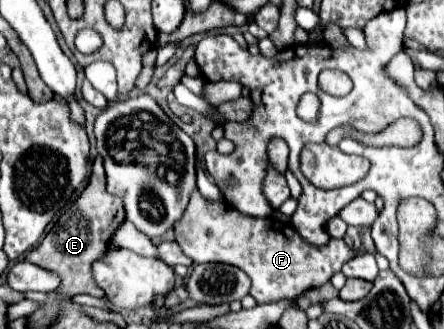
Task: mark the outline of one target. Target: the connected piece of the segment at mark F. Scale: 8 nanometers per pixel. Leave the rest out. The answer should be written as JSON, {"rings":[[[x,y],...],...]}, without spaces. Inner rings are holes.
{"rings":[[[199,191],[191,193],[189,205],[181,217],[181,221],[177,221],[177,225],[173,225],[175,231],[175,243],[181,247],[181,251],[193,259],[193,263],[227,263],[227,265],[235,265],[239,269],[243,269],[245,273],[249,273],[253,285],[251,285],[251,295],[255,297],[257,303],[273,303],[279,299],[297,299],[299,295],[303,295],[303,291],[313,289],[313,287],[321,287],[325,285],[333,273],[341,271],[341,267],[359,255],[357,249],[349,249],[345,245],[343,239],[329,239],[327,245],[309,245],[305,239],[301,239],[301,235],[289,225],[279,221],[277,217],[251,217],[245,213],[239,213],[237,209],[233,209],[225,199],[219,201],[209,201],[205,199]]]}

